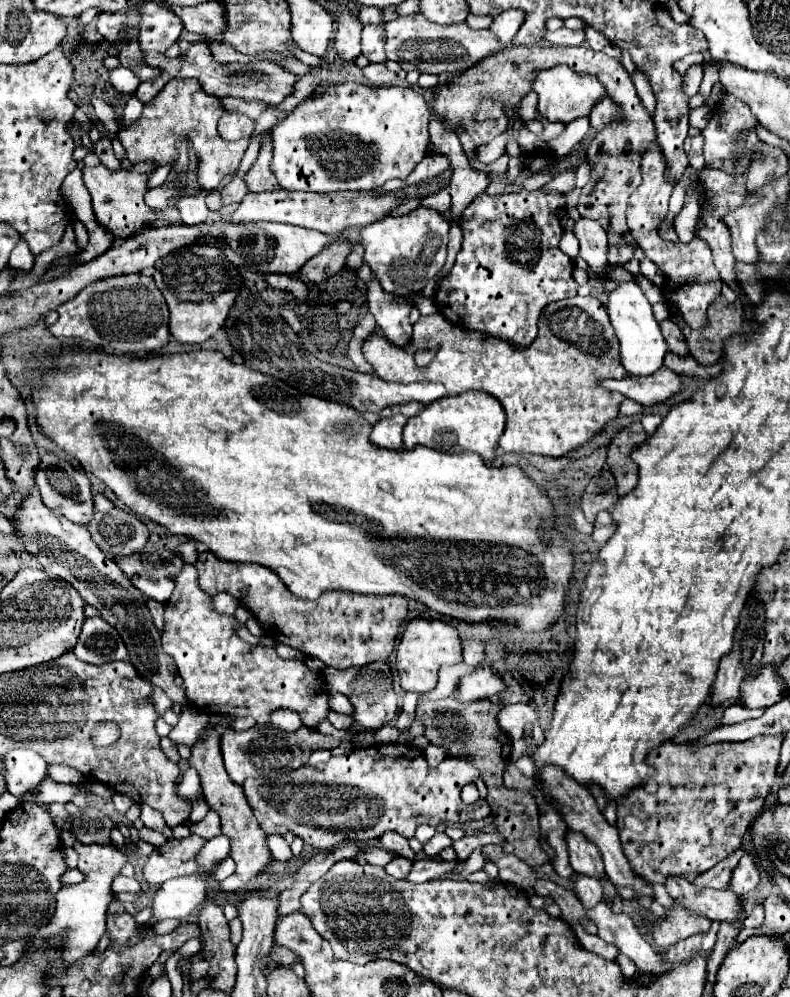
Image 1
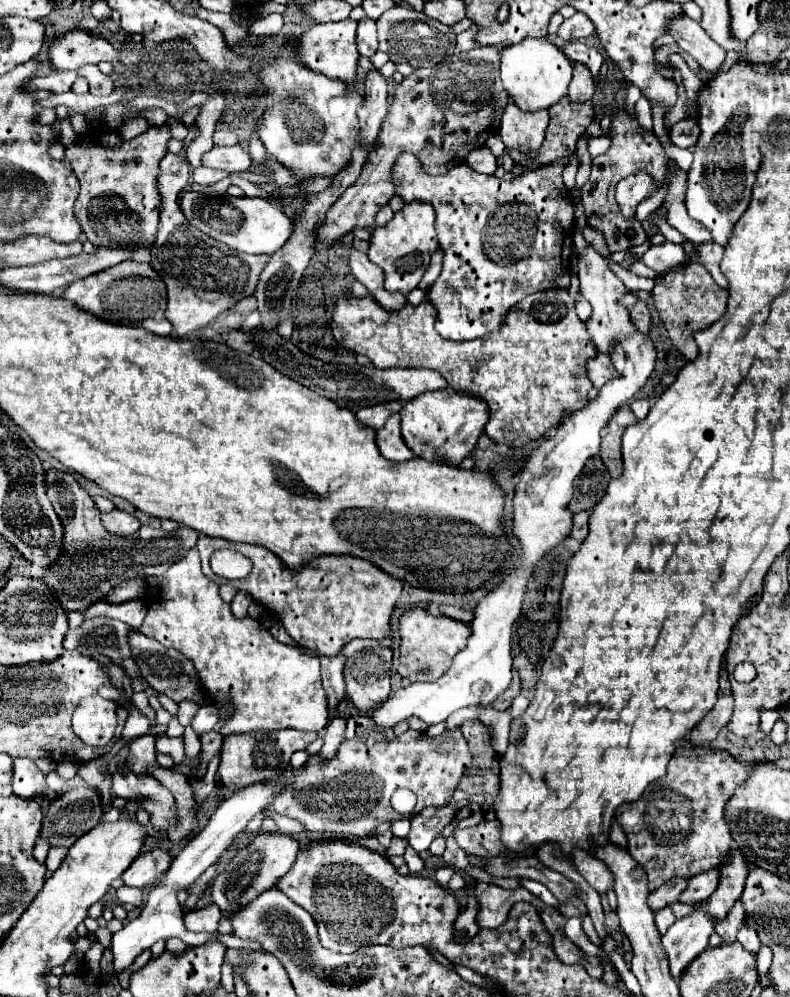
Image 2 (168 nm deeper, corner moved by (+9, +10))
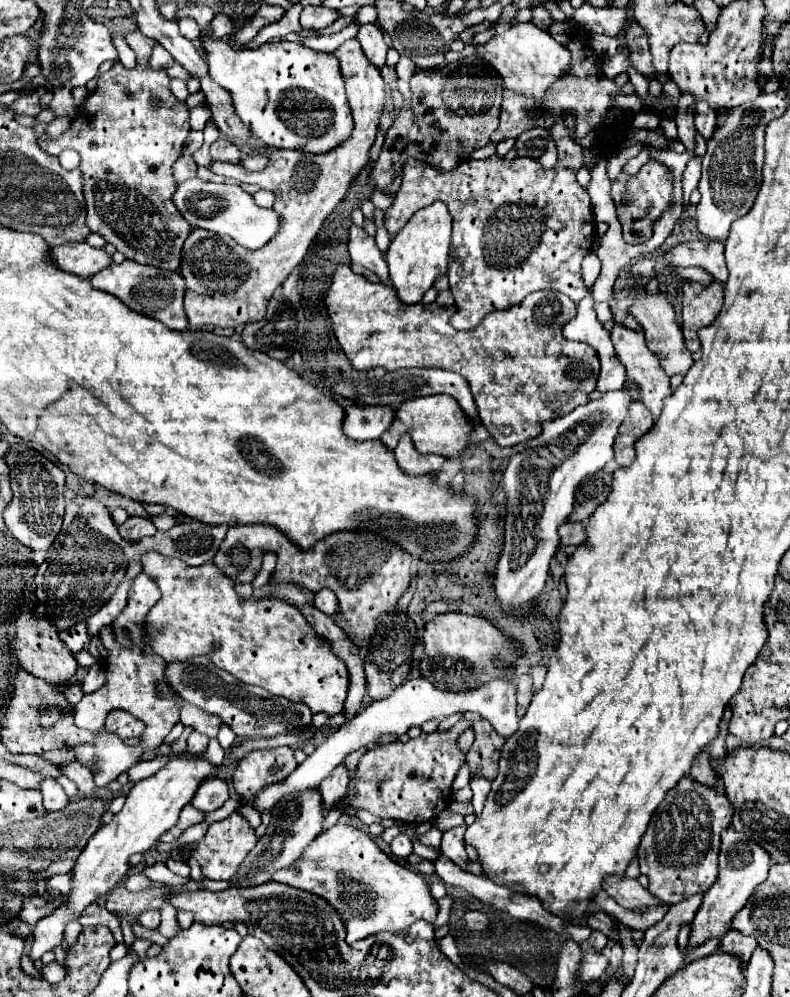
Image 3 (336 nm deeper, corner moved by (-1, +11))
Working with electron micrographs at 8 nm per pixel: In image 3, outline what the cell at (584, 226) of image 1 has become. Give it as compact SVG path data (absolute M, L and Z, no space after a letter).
M614 325L614 329L610 331L612 335L612 343L616 347L616 357L622 361L622 365L626 367L626 377L628 381L636 383L638 385L638 391L640 391L640 399L642 403L650 409L654 421L660 417L660 411L662 411L662 401L672 393L670 391L670 377L660 369L660 361L656 361L656 355L650 353L650 349L646 347L646 341L644 341L644 333L638 333L638 331L632 331L632 329L626 329L622 325Z

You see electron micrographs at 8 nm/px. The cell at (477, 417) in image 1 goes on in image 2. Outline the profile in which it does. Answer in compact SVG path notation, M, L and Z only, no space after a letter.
M450 388L426 392L402 406L402 438L416 456L422 456L426 460L442 458L452 464L460 464L476 448L476 442L484 432L488 416L490 412L486 402L468 392Z

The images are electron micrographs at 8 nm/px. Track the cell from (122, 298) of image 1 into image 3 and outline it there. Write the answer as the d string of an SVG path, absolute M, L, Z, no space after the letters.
M124 261L120 265L110 265L108 269L96 273L92 279L92 285L96 289L102 289L106 293L116 295L124 305L130 309L148 315L152 319L162 321L166 327L182 331L186 329L186 313L182 309L182 297L184 297L184 279L178 273L164 271L160 267L150 267L150 265L140 265L134 261Z

